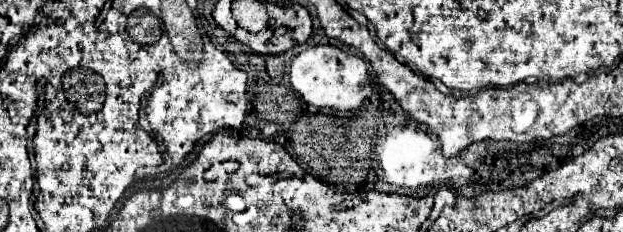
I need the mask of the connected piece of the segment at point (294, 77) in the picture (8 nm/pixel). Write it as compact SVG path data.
M313 45L295 55L291 61L291 85L307 105L341 111L359 109L371 93L365 61L335 45Z

